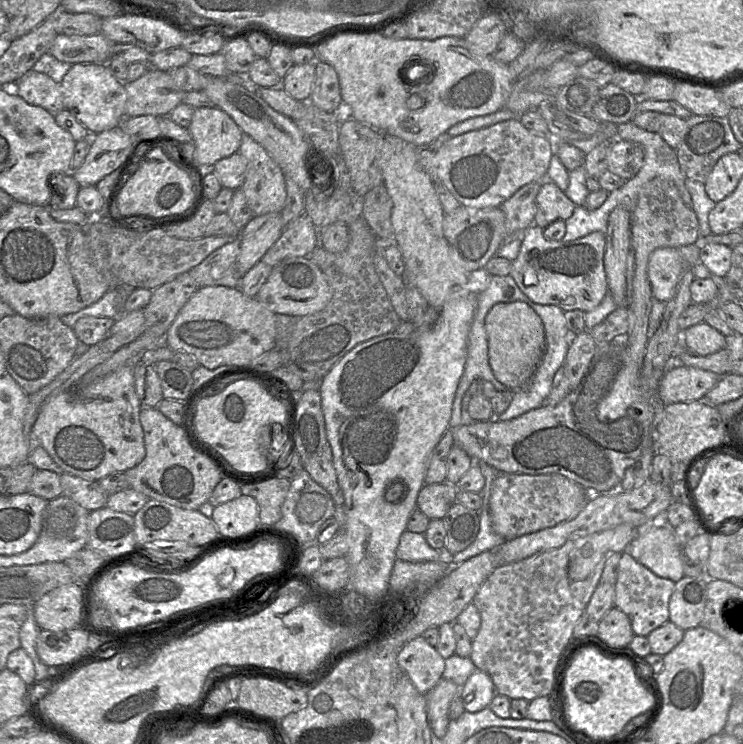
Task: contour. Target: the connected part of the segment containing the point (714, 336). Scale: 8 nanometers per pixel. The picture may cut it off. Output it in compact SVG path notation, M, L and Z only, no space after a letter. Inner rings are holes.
M706 322L687 328L681 339L686 348L702 356L716 353L726 346L726 336Z

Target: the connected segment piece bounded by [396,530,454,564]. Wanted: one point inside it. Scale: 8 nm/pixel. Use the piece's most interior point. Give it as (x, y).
(413, 547)

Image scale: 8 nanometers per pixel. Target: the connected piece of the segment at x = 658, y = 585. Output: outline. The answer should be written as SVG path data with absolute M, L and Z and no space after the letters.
M623 551L615 582L614 607L628 616L634 635L647 637L654 629L668 621L668 605L674 586L675 582L657 576L637 562L628 552Z

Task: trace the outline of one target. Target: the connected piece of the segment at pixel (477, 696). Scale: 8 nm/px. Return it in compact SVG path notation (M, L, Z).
M476 670L460 689L464 710L471 713L487 708L496 694L491 678L480 670Z

